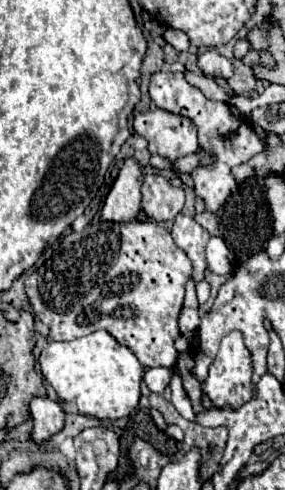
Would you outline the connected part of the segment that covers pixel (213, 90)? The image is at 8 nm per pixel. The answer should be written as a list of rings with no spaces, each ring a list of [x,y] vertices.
[[[185,71],[185,79],[187,79],[191,85],[195,85],[197,89],[201,89],[207,99],[213,99],[213,101],[229,101],[229,97],[231,97],[223,87],[219,87],[219,85],[213,81],[213,79],[209,79],[209,77],[195,75],[195,73],[191,73],[191,71]]]

